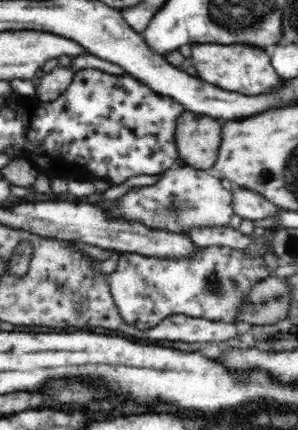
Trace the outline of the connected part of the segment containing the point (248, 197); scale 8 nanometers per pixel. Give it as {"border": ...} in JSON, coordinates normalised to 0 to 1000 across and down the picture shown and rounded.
{"border":[[[785,433],[775,449],[785,498],[812,509],[883,512],[883,507],[919,505],[943,488],[883,453],[815,435]]]}

